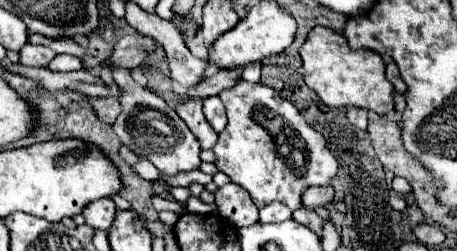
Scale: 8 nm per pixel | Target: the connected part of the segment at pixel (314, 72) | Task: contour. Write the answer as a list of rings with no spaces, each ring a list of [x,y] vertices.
[[[313,27],[307,41],[301,47],[301,59],[305,69],[305,83],[331,107],[355,105],[367,111],[385,115],[395,107],[393,85],[385,77],[385,63],[381,55],[373,51],[351,51],[347,39],[333,29]]]

